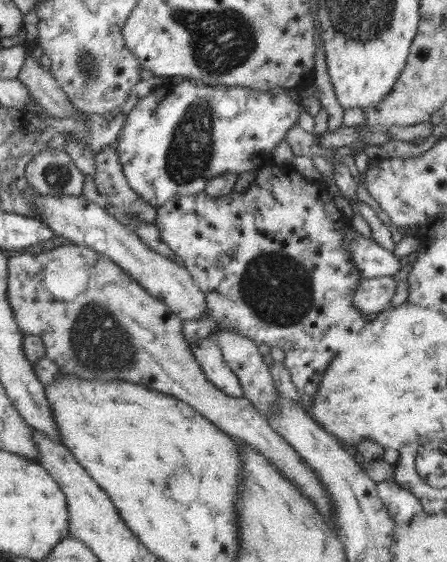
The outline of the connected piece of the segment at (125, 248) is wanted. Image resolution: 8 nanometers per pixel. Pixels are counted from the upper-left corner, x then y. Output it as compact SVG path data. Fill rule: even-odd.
M36 194L33 200L36 212L33 217L48 224L56 237L62 237L64 242L83 245L107 255L152 297L163 301L182 320L204 323L205 317L209 314L206 296L198 289L197 282L189 275L189 271L165 255L150 249L132 228L116 221L100 204L92 203L82 194L62 197Z

